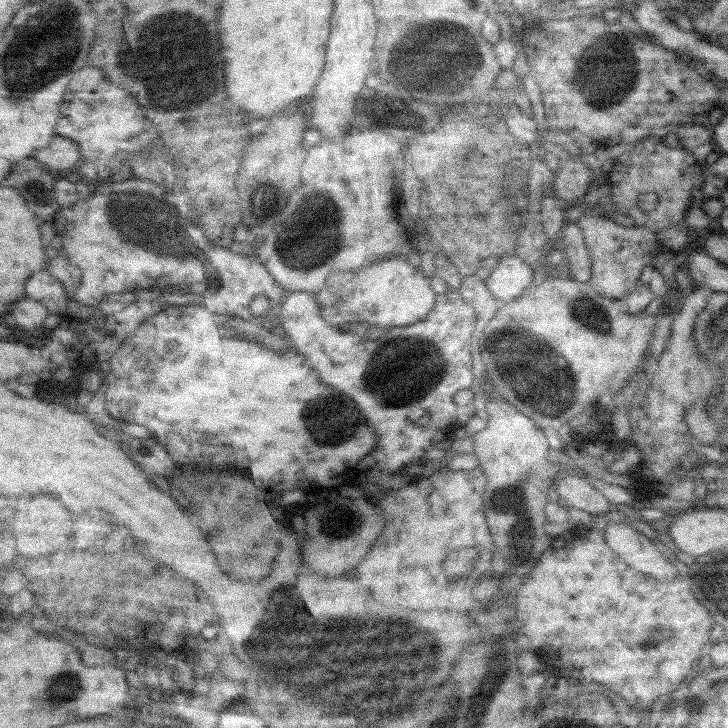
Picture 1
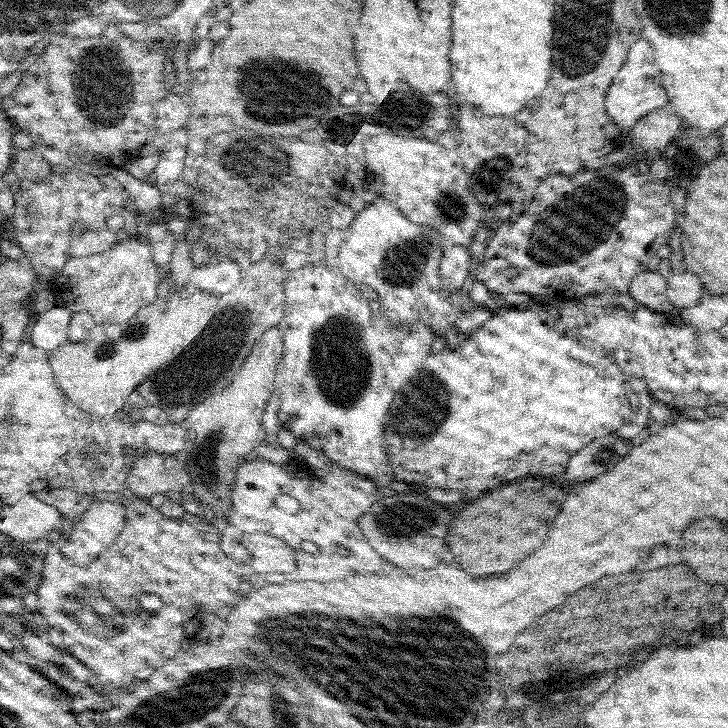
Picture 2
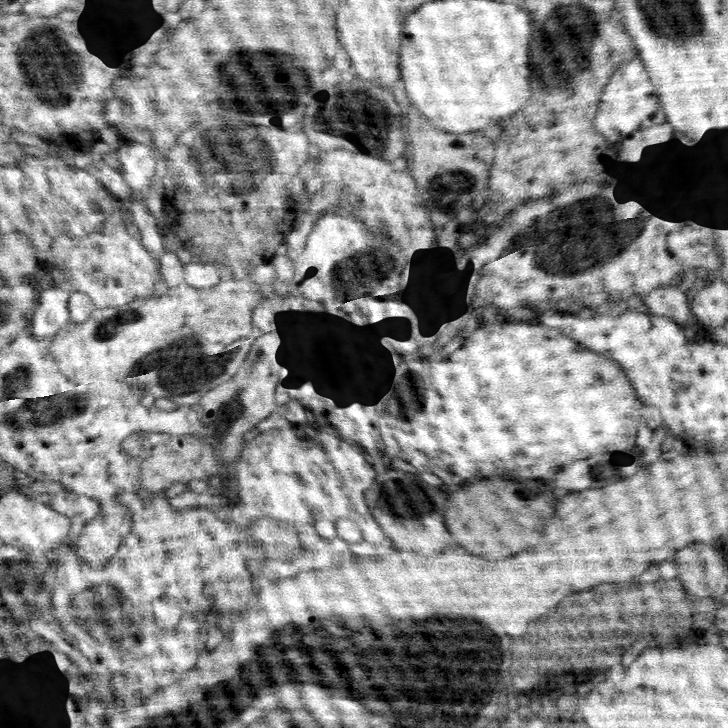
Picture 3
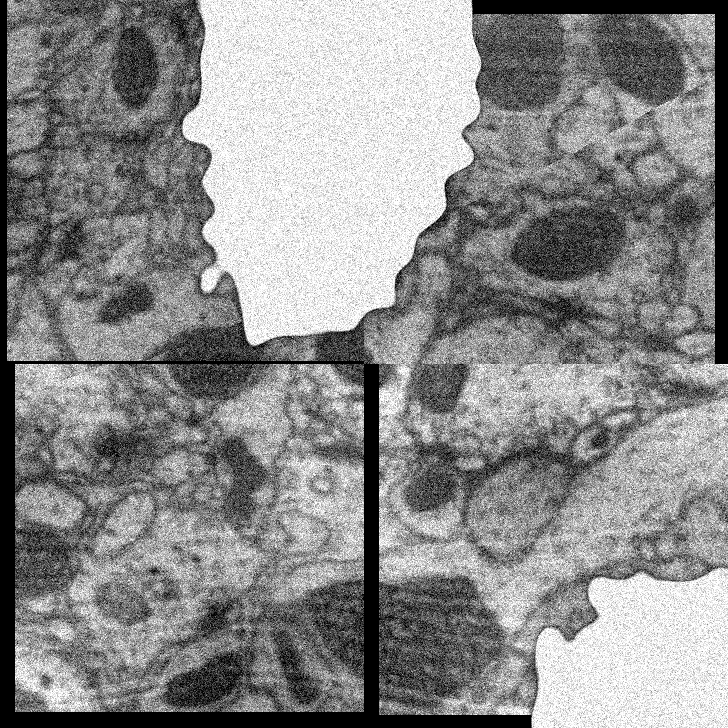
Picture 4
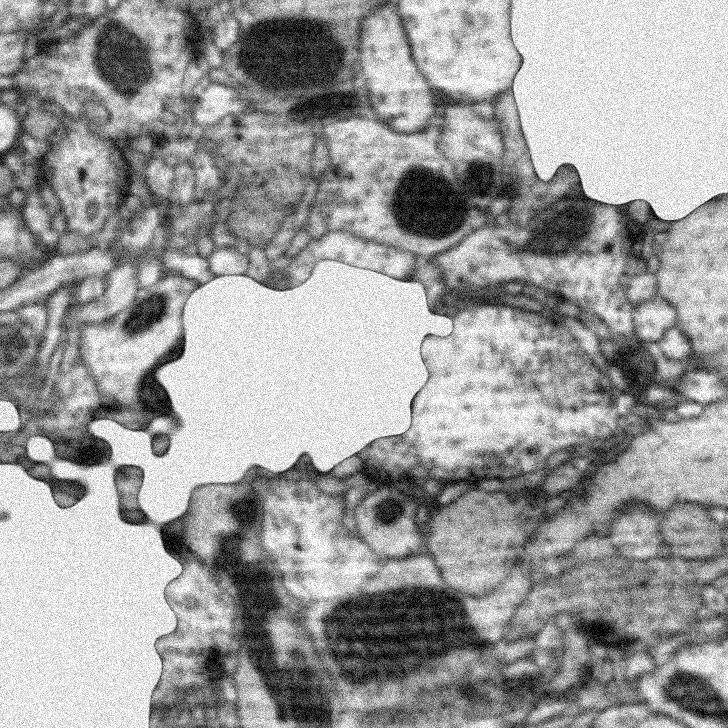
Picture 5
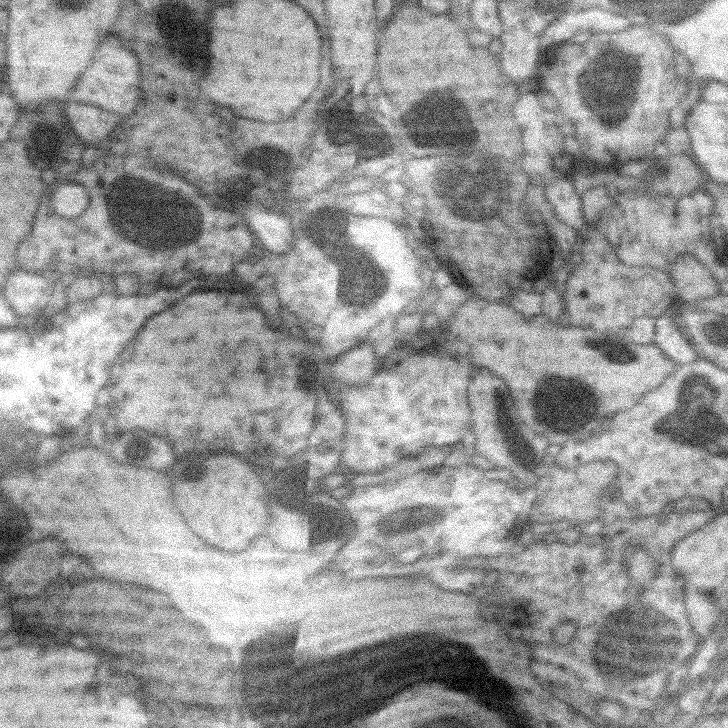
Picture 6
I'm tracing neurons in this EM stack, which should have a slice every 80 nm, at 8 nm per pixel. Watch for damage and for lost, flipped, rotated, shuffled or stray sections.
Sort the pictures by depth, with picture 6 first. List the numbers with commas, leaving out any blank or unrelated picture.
6, 3, 2, 4, 1, 5

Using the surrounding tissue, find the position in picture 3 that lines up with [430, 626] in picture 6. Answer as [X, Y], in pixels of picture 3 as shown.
[296, 623]

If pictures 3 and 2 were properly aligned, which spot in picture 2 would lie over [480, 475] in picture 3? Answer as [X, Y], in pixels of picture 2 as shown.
[498, 479]

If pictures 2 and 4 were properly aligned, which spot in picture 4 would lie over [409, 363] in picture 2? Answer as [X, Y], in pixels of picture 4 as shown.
[405, 363]

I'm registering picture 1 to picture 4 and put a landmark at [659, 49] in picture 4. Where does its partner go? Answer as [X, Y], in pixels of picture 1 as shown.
[28, 34]

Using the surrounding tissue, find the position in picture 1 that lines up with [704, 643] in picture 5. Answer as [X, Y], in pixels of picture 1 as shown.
[43, 640]

